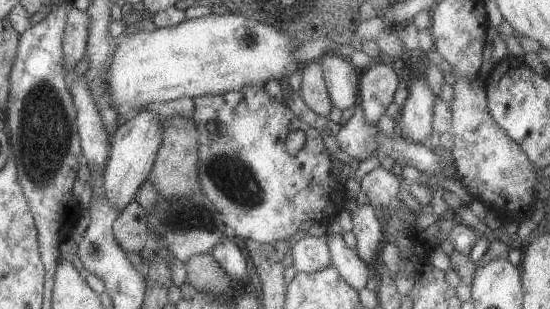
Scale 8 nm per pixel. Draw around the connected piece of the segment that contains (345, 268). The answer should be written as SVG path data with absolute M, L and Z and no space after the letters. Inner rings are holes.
M327 235L332 266L340 273L340 276L352 286L352 288L363 289L367 286L370 269L366 262L360 258L357 251L352 250L342 236Z

